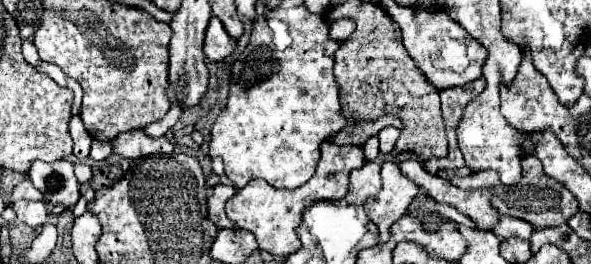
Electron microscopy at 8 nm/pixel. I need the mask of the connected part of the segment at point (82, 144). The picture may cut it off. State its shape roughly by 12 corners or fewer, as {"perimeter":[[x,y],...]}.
{"perimeter":[[78,115],[70,121],[74,155],[82,161],[90,153],[92,137]]}

